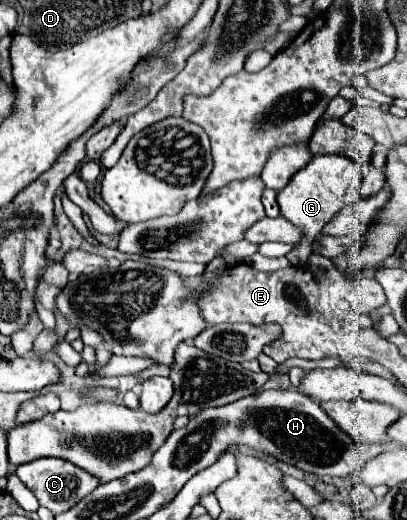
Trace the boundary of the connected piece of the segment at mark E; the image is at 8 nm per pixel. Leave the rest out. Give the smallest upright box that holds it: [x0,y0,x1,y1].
[200,264,336,364]

